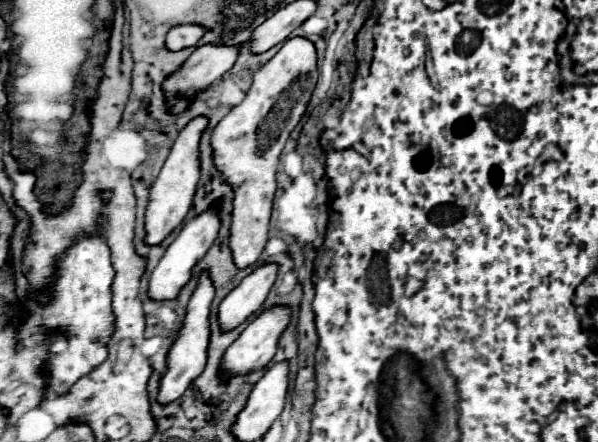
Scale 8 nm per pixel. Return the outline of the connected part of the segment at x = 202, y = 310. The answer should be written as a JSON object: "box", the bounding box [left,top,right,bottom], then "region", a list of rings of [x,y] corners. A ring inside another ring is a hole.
{"box":[158,274,214,404],"region":[[[200,274],[198,278],[198,288],[192,294],[188,308],[186,308],[186,318],[182,328],[178,330],[178,336],[174,340],[174,344],[168,350],[166,356],[166,372],[160,378],[160,386],[158,386],[158,402],[160,404],[172,404],[174,400],[178,400],[186,388],[190,386],[190,382],[202,374],[202,368],[206,366],[206,340],[208,340],[208,314],[210,314],[210,304],[214,298],[214,286],[212,280],[206,274]]]}

